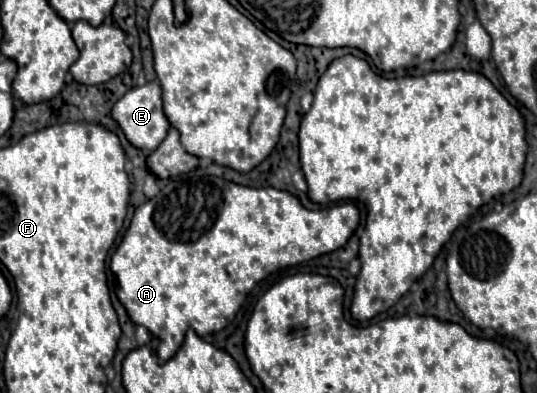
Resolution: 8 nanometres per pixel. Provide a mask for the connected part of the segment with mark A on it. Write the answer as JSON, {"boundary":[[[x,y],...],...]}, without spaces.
{"boundary":[[[191,172],[191,174],[183,174],[179,178],[173,178],[155,198],[147,200],[145,204],[141,204],[135,210],[131,226],[127,228],[121,244],[117,246],[117,250],[111,256],[109,268],[117,276],[117,298],[119,298],[119,302],[125,306],[129,318],[137,326],[145,326],[155,338],[159,338],[157,358],[159,358],[159,364],[165,364],[179,350],[179,346],[181,346],[181,342],[185,338],[185,332],[189,328],[193,328],[199,336],[205,336],[205,334],[221,330],[229,320],[235,318],[235,314],[241,308],[243,300],[247,298],[247,294],[253,290],[253,286],[257,282],[261,282],[263,278],[267,278],[275,270],[281,270],[281,268],[287,268],[287,266],[295,266],[295,264],[301,264],[305,260],[311,260],[311,258],[317,258],[321,254],[329,254],[329,252],[341,248],[349,240],[349,236],[357,228],[357,224],[359,224],[359,210],[357,210],[357,206],[353,206],[349,202],[335,204],[335,206],[323,208],[323,210],[307,210],[307,208],[301,206],[301,202],[295,196],[291,196],[289,192],[283,192],[283,190],[275,190],[275,188],[247,188],[247,186],[239,186],[239,184],[227,182],[223,178],[217,178],[217,176],[201,176],[201,174],[193,174]]]}

